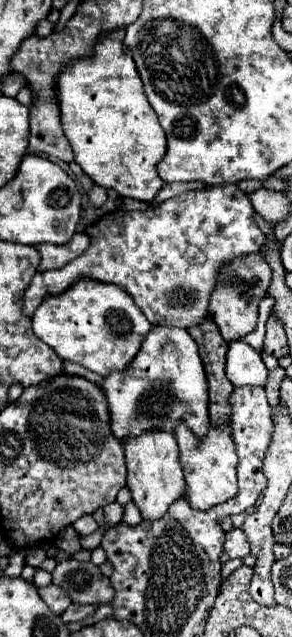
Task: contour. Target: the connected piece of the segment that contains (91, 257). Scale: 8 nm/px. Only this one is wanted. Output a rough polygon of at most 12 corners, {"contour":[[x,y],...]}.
{"contour":[[183,192],[111,212],[31,316],[81,278],[121,286],[155,326],[199,326],[221,266],[259,252],[249,194]]}

